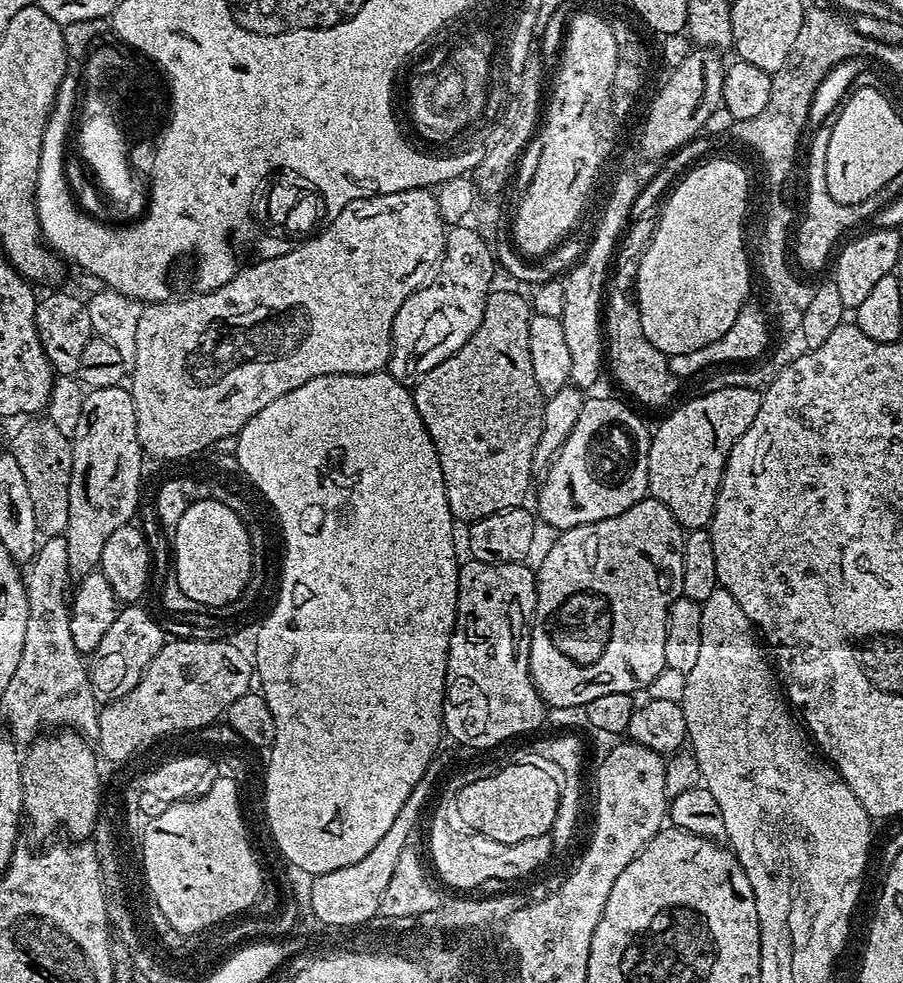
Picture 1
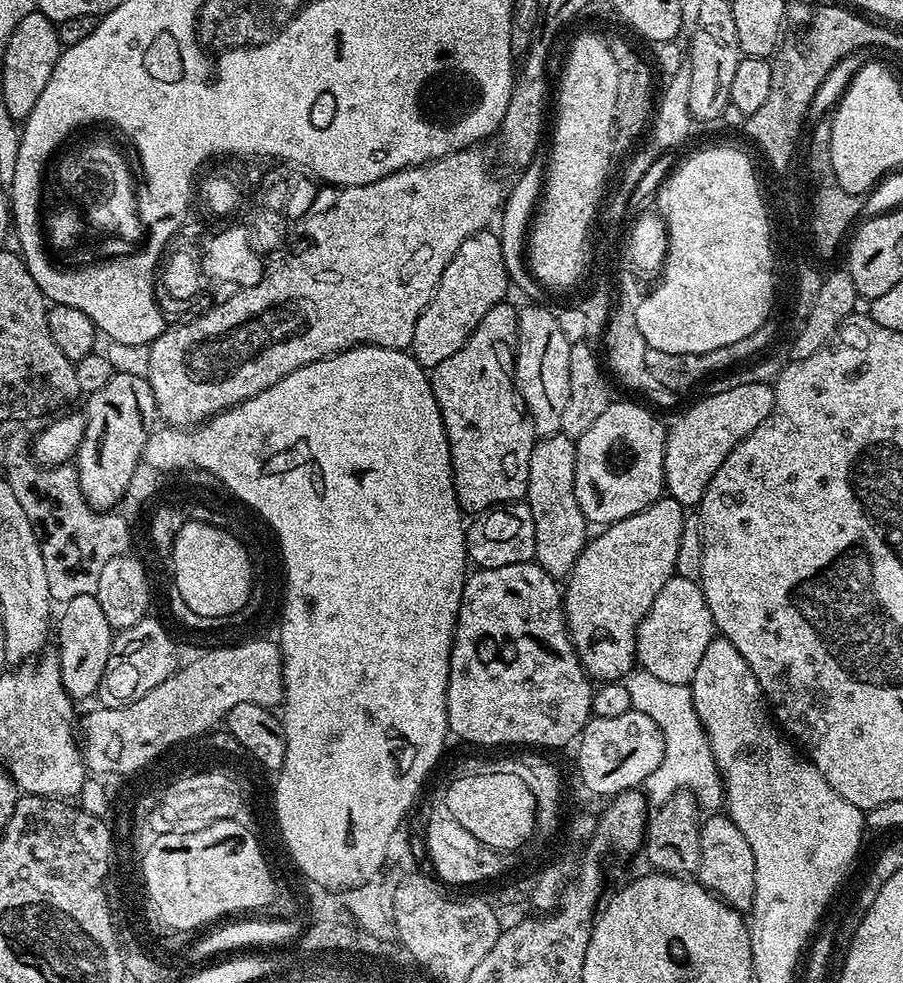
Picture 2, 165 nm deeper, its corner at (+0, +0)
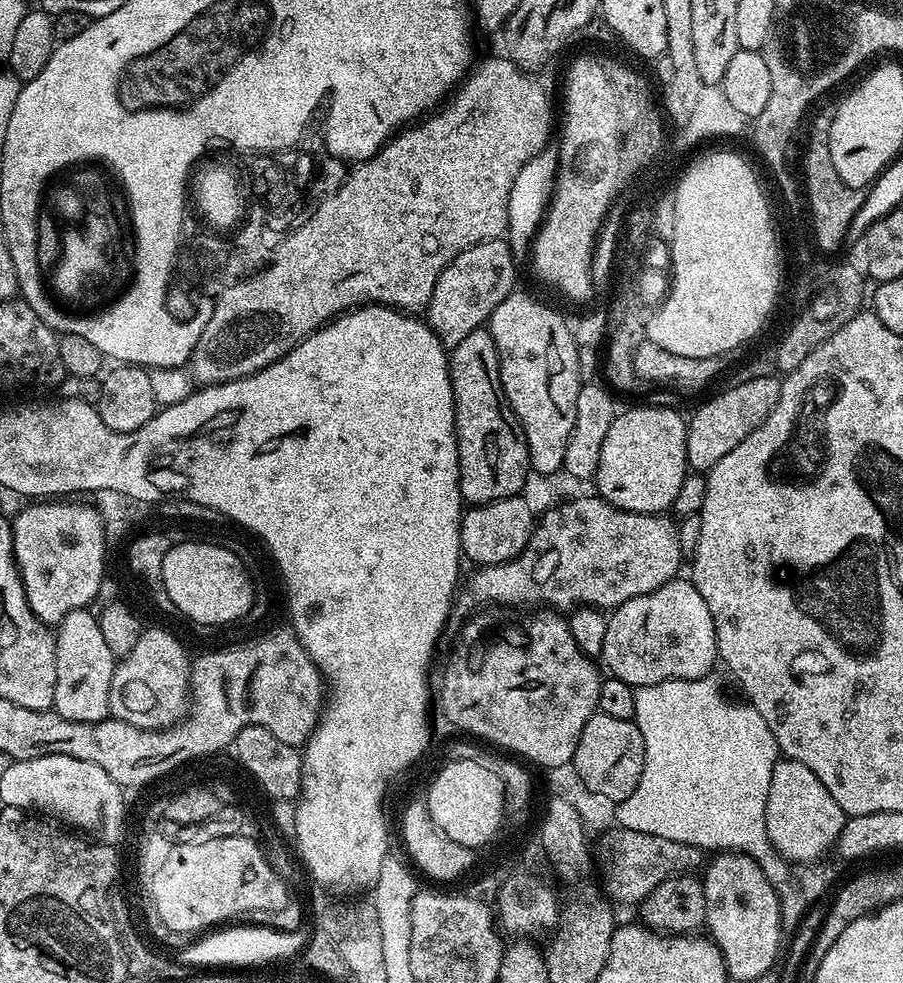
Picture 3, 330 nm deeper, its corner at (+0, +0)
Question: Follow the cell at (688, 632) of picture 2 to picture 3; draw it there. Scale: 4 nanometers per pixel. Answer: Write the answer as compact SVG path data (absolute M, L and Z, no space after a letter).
M688 578L674 579L650 594L630 598L611 609L600 656L611 675L635 689L667 680L705 679L718 664L710 606Z

